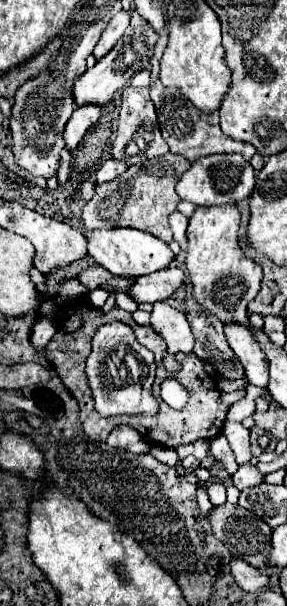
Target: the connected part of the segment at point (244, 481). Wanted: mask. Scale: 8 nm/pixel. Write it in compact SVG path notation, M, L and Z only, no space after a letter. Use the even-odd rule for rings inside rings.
M245 462L237 468L237 472L231 476L233 480L233 486L243 490L243 488L251 488L251 486L257 486L263 482L263 474L255 468L255 464L251 462Z

